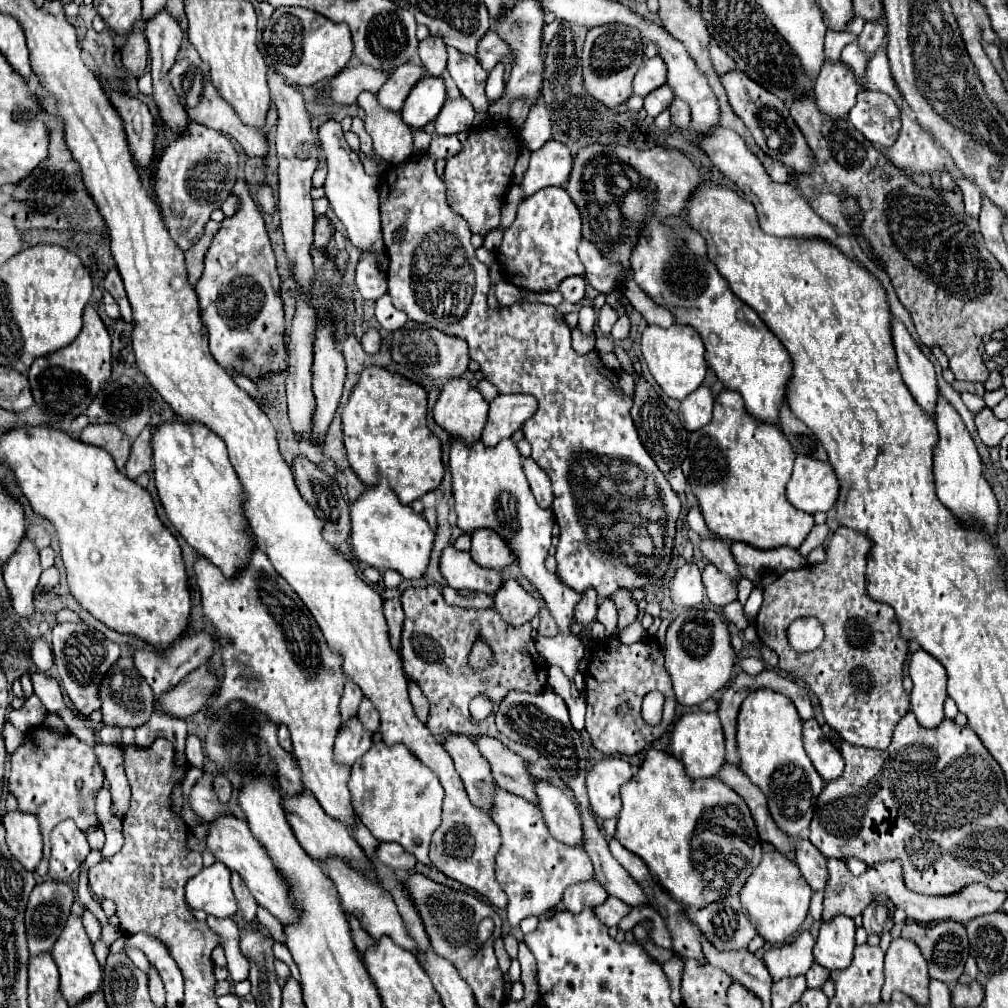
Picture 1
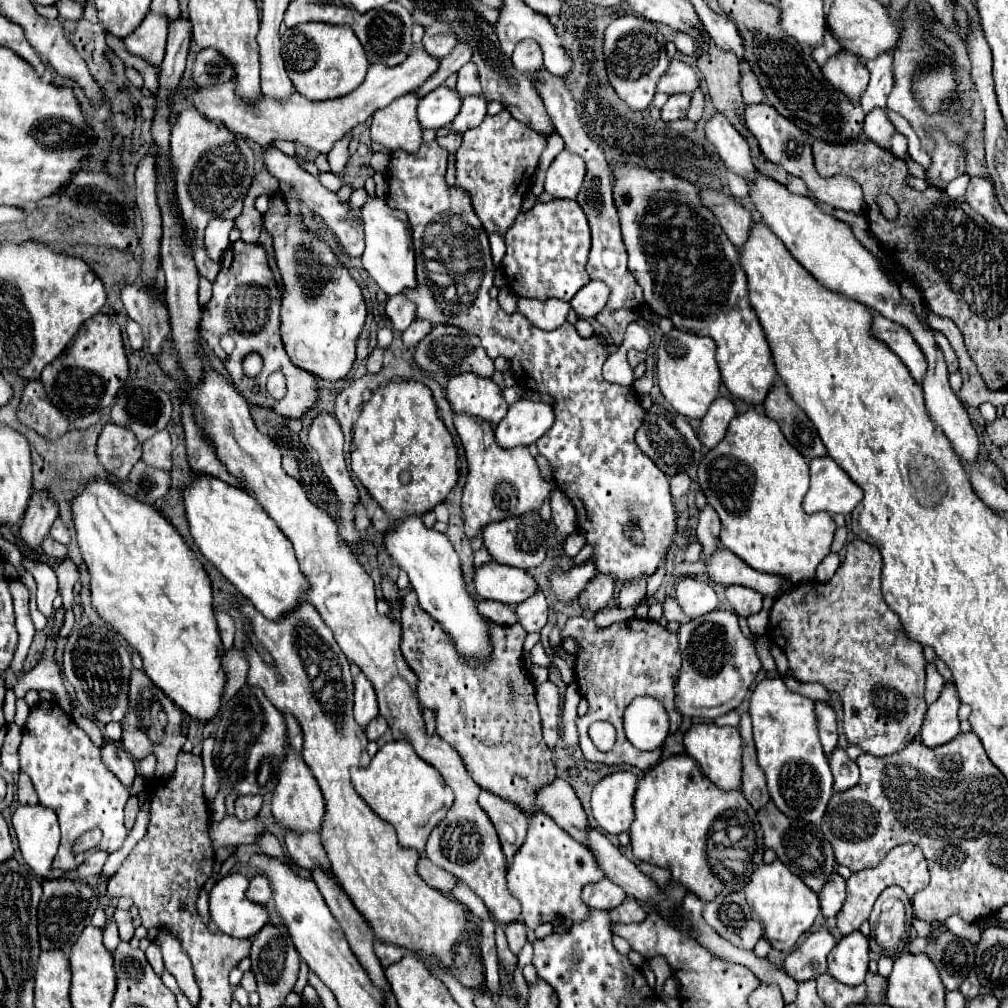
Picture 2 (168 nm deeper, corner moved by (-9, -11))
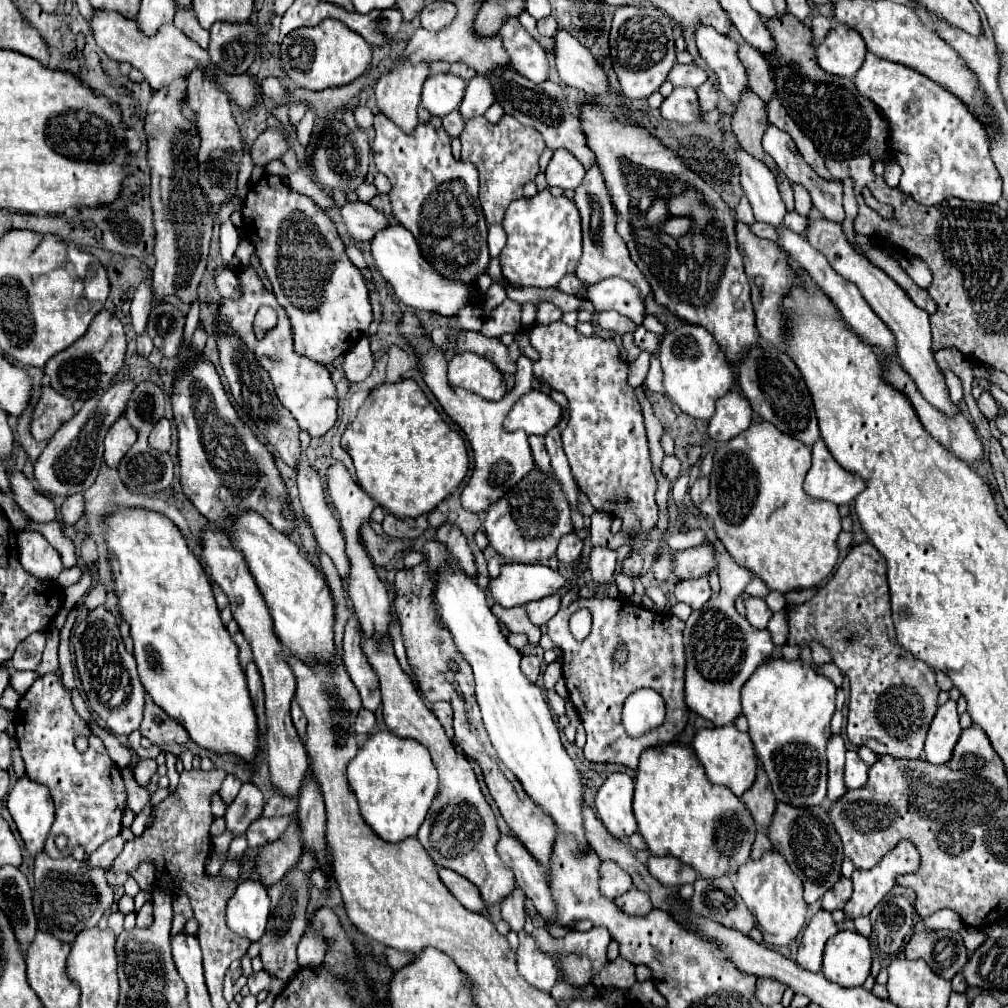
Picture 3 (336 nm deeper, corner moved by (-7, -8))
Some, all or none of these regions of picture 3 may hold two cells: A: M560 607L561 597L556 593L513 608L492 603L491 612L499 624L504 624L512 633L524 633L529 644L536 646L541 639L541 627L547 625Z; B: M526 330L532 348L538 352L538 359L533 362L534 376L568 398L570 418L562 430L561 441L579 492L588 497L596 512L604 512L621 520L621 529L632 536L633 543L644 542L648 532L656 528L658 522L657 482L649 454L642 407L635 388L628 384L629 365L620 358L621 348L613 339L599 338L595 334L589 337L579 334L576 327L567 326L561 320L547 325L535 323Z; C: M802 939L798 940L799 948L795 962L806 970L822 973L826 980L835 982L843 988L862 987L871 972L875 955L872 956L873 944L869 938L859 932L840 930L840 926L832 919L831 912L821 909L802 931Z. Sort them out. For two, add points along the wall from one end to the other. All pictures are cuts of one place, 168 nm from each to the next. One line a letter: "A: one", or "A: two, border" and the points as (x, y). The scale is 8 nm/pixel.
A: two, border (525, 606), (524, 609), (527, 617), (540, 627)
B: one
C: two, border (840, 930), (825, 943), (820, 966), (821, 972)

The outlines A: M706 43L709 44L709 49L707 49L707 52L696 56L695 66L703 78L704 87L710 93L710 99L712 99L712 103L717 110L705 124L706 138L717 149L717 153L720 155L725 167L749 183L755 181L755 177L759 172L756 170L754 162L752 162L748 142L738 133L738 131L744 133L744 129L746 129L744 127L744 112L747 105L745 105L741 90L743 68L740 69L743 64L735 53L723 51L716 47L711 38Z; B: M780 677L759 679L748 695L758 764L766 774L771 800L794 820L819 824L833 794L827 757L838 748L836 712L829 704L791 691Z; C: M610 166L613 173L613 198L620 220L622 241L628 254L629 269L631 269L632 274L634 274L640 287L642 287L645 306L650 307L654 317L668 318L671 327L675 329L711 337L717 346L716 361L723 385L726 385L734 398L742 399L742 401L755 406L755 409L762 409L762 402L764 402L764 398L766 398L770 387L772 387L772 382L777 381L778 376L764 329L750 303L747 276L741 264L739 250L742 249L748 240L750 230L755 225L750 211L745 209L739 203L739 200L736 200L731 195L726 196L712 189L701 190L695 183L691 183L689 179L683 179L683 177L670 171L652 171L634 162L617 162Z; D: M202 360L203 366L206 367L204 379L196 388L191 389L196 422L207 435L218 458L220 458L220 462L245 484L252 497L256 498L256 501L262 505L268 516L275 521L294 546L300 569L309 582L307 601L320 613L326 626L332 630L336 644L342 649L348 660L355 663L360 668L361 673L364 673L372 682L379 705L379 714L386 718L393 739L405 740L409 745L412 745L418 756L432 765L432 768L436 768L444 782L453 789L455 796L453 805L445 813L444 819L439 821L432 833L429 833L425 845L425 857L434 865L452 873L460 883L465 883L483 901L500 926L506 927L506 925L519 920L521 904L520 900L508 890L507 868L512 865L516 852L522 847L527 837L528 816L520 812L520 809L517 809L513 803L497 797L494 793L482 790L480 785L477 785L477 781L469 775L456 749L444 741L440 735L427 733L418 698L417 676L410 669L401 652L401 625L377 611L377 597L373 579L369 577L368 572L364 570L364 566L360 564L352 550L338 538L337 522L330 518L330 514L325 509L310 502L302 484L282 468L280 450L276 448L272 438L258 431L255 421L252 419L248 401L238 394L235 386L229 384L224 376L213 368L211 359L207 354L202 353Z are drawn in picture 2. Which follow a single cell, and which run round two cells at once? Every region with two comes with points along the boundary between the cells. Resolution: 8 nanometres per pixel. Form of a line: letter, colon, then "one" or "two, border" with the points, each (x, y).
A: two, border (717, 112), (720, 112), (738, 130)
B: two, border (816, 702), (818, 740), (822, 751), (827, 756)
C: two, border (701, 190), (701, 201), (712, 211), (727, 238), (738, 250)
D: two, border (483, 790), (478, 796), (478, 804), (495, 828), (507, 867)

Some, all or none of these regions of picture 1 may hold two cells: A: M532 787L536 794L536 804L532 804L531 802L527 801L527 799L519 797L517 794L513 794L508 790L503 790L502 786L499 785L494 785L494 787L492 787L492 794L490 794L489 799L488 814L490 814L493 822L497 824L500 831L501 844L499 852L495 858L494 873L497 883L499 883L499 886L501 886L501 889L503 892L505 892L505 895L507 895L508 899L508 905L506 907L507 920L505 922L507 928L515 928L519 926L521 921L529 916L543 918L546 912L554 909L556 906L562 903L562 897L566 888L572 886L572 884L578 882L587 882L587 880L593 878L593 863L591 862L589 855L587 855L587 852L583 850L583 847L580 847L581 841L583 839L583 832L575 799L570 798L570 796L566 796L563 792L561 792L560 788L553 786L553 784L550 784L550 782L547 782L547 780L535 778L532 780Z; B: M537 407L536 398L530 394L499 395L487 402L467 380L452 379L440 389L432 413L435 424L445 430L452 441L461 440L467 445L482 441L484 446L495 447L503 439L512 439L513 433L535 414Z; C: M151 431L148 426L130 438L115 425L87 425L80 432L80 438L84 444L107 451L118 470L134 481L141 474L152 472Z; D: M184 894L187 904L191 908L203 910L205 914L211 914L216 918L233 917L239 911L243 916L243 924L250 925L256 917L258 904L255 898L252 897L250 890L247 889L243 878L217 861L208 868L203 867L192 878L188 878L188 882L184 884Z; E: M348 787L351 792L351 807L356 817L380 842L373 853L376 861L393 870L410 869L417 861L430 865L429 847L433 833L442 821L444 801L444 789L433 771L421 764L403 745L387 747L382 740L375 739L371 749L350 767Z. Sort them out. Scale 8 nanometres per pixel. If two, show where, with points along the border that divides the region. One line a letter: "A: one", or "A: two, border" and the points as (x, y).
A: two, border (535, 805), (538, 807), (543, 825), (553, 837), (571, 845), (579, 845)
B: two, border (488, 402), (487, 417), (482, 427), (481, 440)
C: two, border (133, 438), (128, 455), (123, 471)
D: two, border (231, 871), (229, 881), (238, 910)
E: two, border (380, 843), (383, 841), (395, 841), (418, 860)

